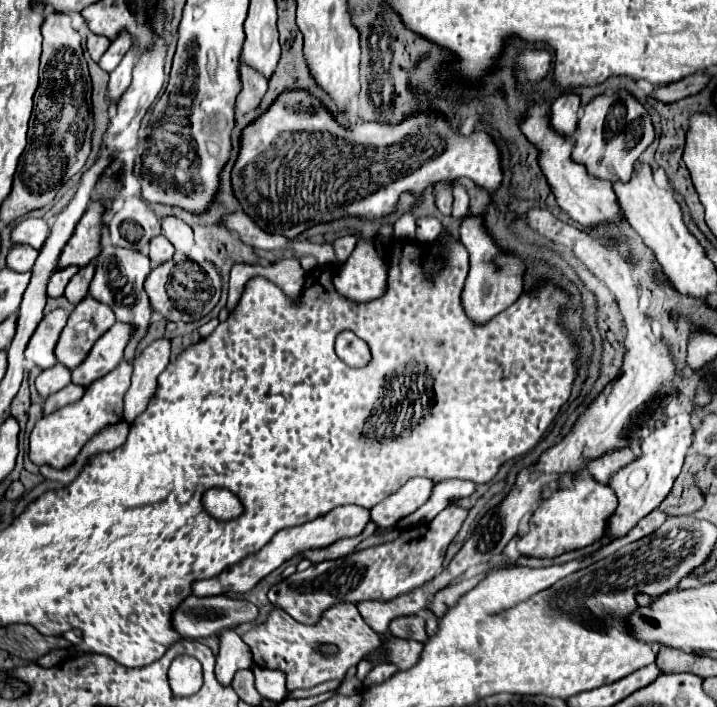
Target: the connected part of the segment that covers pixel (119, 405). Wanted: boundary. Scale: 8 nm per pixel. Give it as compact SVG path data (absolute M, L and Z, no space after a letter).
M122 360L112 372L92 382L78 402L72 402L50 416L44 416L30 434L30 460L36 466L50 466L56 470L72 466L84 444L94 438L94 434L124 420L124 394L130 388L130 376L132 364Z

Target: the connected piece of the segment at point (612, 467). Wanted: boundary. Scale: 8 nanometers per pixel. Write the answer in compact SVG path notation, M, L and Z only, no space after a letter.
M624 448L624 450L614 450L610 454L604 454L598 460L592 460L588 464L588 472L594 476L594 480L608 484L610 476L614 472L618 472L618 468L624 468L626 464L632 464L638 458L640 450L632 450L632 448Z

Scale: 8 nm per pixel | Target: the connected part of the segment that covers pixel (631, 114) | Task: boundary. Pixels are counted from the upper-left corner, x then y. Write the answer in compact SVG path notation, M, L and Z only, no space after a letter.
M616 90L614 94L600 94L584 106L584 116L578 122L574 138L574 160L582 162L590 174L610 182L626 182L632 176L638 156L654 142L656 132L648 108L628 90Z

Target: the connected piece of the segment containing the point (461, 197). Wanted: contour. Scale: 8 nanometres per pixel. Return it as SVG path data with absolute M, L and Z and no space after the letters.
M454 182L452 190L454 190L454 210L452 210L452 216L454 218L464 218L468 214L468 204L470 204L468 192L466 192L466 188L460 182Z

